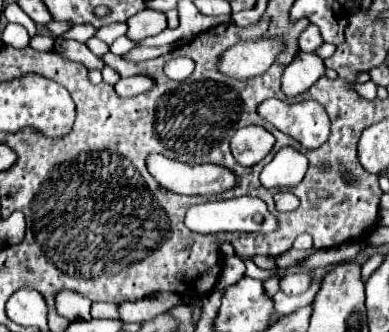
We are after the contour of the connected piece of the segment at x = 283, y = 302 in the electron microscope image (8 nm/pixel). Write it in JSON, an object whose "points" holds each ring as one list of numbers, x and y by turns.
{"points":[[313,279,309,289,303,294,296,296,286,296,283,292,277,292,272,298,274,303,274,309,278,312,278,316,284,316,284,314,290,314,306,304,311,304,314,300,315,295,317,294,320,288,320,281]]}

